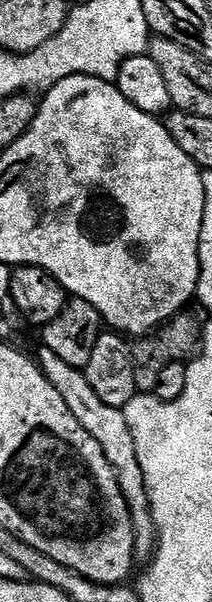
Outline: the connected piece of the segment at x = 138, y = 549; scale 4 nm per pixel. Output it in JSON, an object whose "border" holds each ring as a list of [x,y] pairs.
{"border":[[[43,345],[38,346],[35,359],[41,372],[51,381],[51,385],[55,385],[55,389],[59,389],[59,397],[63,397],[63,401],[67,401],[67,409],[71,409],[71,413],[77,418],[79,425],[83,425],[83,429],[87,429],[87,433],[91,433],[91,437],[95,437],[95,441],[99,441],[99,449],[103,449],[107,461],[111,461],[111,469],[115,469],[119,489],[123,493],[125,504],[129,506],[131,513],[133,532],[135,533],[134,556],[138,560],[152,560],[157,546],[157,528],[153,525],[153,514],[149,508],[149,498],[147,497],[147,485],[143,481],[143,469],[139,465],[139,453],[135,453],[135,437],[131,437],[131,429],[127,425],[124,410],[111,405],[103,405],[103,401],[99,401],[99,397],[95,397],[95,391],[91,389],[84,370],[67,365],[67,361],[62,361],[55,353],[51,353],[51,349],[47,349]]]}

